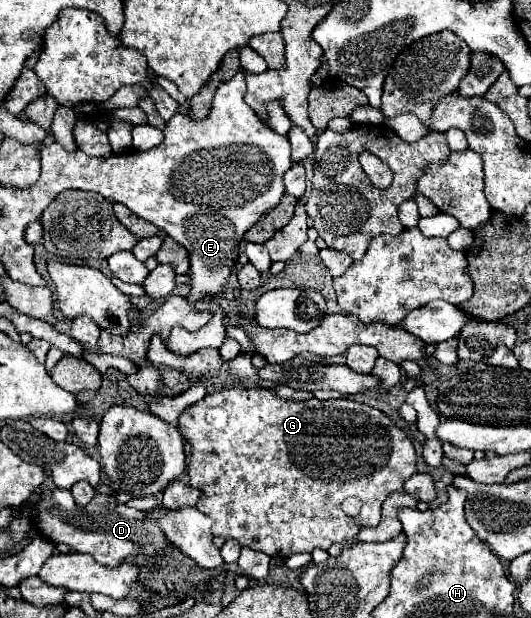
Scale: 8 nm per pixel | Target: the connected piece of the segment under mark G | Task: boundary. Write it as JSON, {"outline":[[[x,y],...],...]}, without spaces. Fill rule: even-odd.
{"outline":[[[251,387],[251,389],[221,389],[205,395],[199,403],[187,407],[179,415],[179,433],[183,439],[191,445],[191,459],[187,465],[187,475],[191,487],[197,487],[201,491],[201,497],[197,501],[197,509],[201,509],[205,515],[209,515],[215,521],[213,535],[221,535],[225,539],[237,539],[243,547],[249,547],[253,551],[261,551],[269,557],[287,559],[293,553],[311,553],[315,547],[329,549],[331,543],[343,543],[353,541],[359,533],[359,527],[377,527],[381,519],[381,505],[393,491],[403,491],[403,483],[415,473],[417,455],[415,447],[411,443],[411,437],[405,429],[401,429],[391,417],[387,417],[377,407],[357,403],[353,399],[309,399],[309,401],[287,401],[275,395],[271,389]]]}

